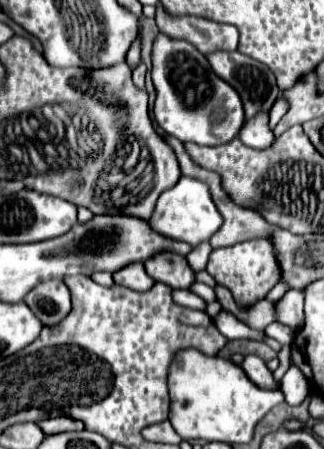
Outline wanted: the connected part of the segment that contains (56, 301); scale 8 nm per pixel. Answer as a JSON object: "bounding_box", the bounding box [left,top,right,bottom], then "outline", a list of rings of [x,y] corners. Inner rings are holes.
{"bounding_box":[25,280,71,326],"outline":[[[47,280],[25,296],[25,304],[45,326],[55,326],[71,312],[71,292],[63,280]]]}

